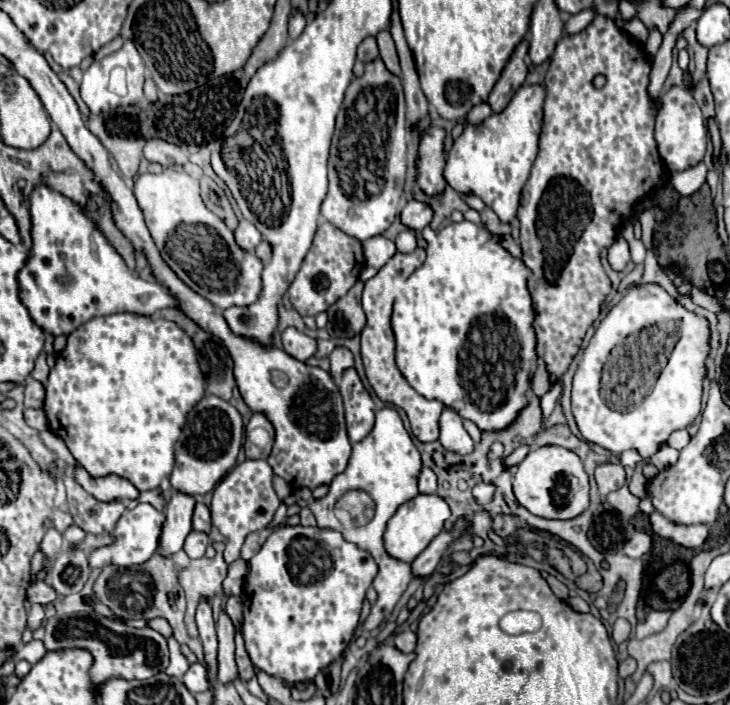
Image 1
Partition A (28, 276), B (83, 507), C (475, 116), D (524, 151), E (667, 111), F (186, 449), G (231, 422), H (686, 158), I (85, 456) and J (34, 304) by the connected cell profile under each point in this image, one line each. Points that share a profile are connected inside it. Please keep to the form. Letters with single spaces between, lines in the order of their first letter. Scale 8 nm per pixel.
A J
B
C
D
E H
F G
I

